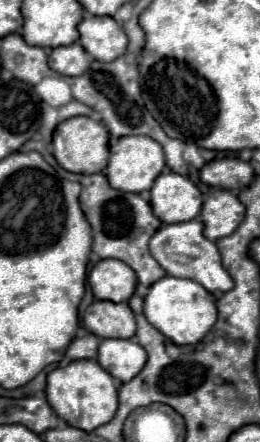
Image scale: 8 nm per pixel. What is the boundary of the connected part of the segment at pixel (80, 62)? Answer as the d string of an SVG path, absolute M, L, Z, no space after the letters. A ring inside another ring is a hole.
M76 42L70 46L54 48L48 58L48 66L62 76L82 76L86 68L90 68L90 56Z

